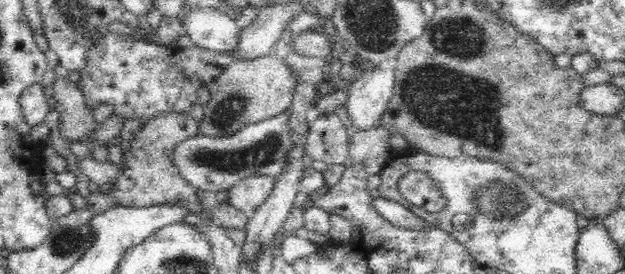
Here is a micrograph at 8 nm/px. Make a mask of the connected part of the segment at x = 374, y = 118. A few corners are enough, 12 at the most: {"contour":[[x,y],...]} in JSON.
{"contour":[[362,71],[345,104],[353,129],[378,128],[394,72]]}

